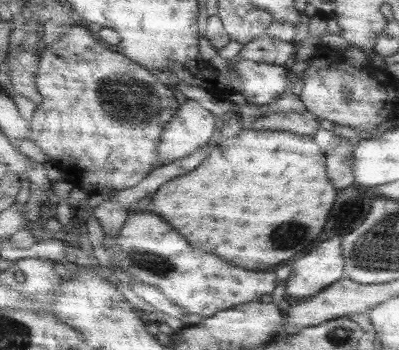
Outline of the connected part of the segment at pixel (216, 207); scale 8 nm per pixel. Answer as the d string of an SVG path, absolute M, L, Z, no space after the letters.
M243 129L235 139L221 139L195 171L169 181L153 193L143 211L151 209L167 223L173 223L193 247L213 251L213 255L221 255L221 259L229 259L229 263L239 265L241 259L241 267L261 271L311 249L313 241L321 235L335 201L337 187L327 175L327 155L323 155L313 137L287 131Z

